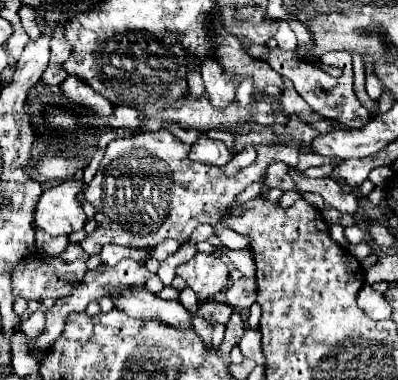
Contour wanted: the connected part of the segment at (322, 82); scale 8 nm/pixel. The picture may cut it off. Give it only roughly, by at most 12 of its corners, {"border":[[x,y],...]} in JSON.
{"border":[[248,44],[294,82],[323,117],[358,128],[370,118],[354,92],[353,61],[345,51],[323,55],[340,78],[302,60],[296,50]]}

